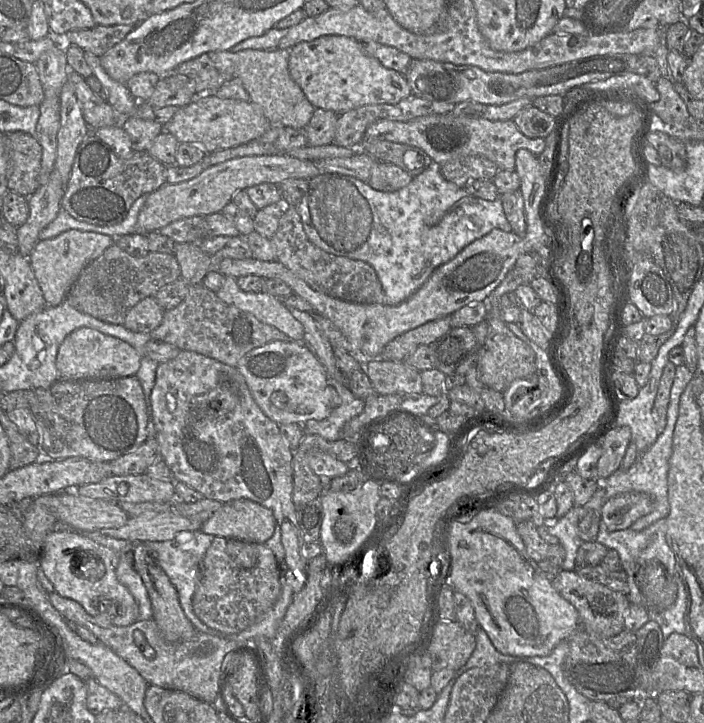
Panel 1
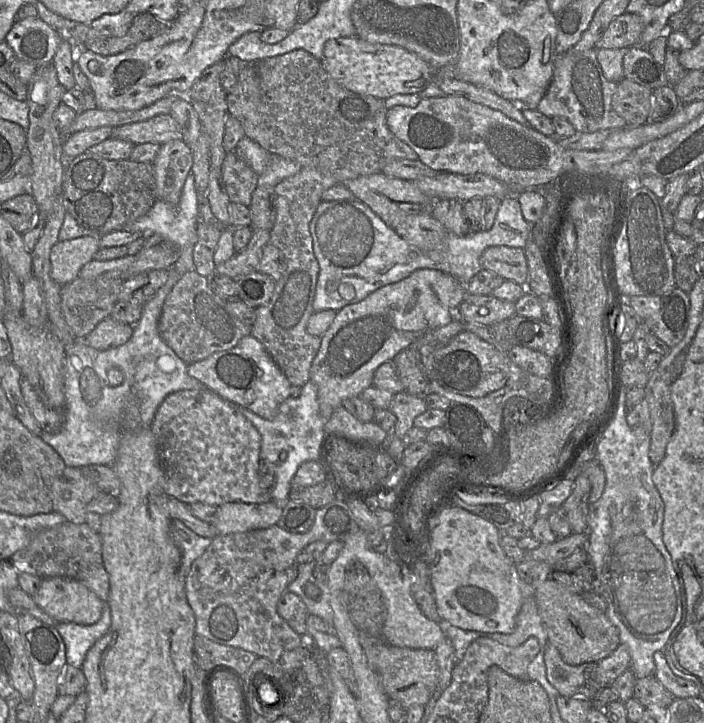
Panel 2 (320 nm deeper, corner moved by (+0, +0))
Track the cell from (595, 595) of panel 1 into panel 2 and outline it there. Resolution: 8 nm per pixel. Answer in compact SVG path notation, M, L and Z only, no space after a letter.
M548 578L536 589L536 602L548 641L559 651L569 665L598 663L608 657L621 643L619 630L606 613L589 605L582 595L569 591L566 587Z

